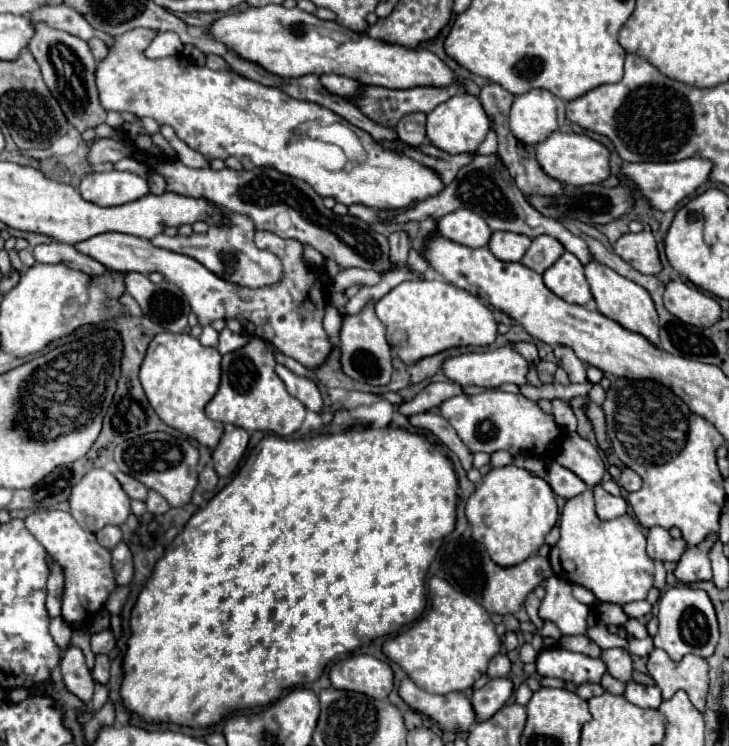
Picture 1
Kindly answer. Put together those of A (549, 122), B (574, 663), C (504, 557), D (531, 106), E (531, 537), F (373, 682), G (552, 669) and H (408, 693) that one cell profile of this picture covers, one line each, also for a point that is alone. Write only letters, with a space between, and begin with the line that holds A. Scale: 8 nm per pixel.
A D
B G
C E
F
H

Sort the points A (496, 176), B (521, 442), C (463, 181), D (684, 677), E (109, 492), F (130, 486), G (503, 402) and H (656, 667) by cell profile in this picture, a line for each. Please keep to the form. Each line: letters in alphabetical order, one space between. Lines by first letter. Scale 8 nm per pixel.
A C
B G
D H
E
F

